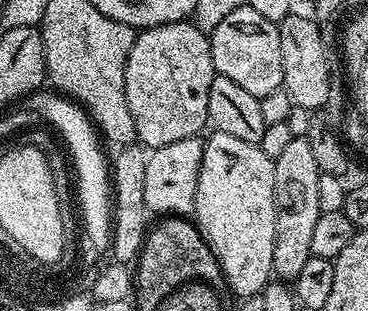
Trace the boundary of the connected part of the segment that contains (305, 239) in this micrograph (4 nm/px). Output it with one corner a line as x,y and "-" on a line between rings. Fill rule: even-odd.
296,136
282,151
280,158
273,160
272,190
276,210
276,234
272,246
273,275
282,282
293,282
300,274
304,262
308,262
312,250
312,233
320,210
319,169
313,158
312,146
306,136

